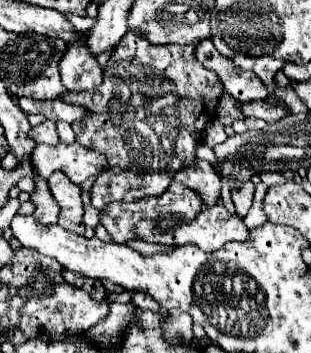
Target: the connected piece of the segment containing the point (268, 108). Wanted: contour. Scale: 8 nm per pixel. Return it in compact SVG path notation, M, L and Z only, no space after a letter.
M256 100L256 102L236 102L236 106L240 108L240 112L244 116L254 116L254 118L262 118L268 124L280 120L286 112L280 106L274 106L270 100Z

